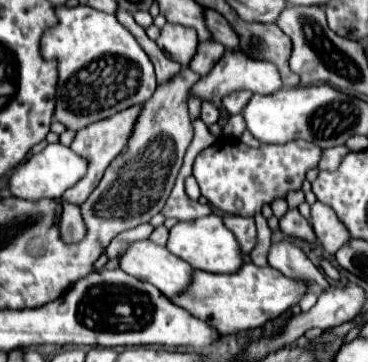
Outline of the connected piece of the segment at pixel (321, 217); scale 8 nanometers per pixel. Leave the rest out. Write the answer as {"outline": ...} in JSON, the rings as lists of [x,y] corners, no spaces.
{"outline":[[[314,203],[312,205],[312,227],[314,233],[318,237],[318,241],[322,243],[322,247],[334,255],[340,247],[344,247],[352,237],[348,233],[348,229],[342,225],[342,221],[336,217],[336,213],[324,205],[324,203]]]}

